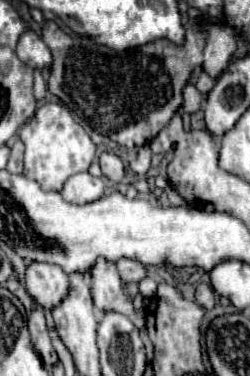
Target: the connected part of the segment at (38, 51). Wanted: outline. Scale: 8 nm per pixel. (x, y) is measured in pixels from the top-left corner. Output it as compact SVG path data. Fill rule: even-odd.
M25 30L23 38L19 38L17 56L19 56L21 62L25 62L27 66L37 68L37 70L51 68L51 64L53 64L51 50L47 48L47 44L33 30Z

